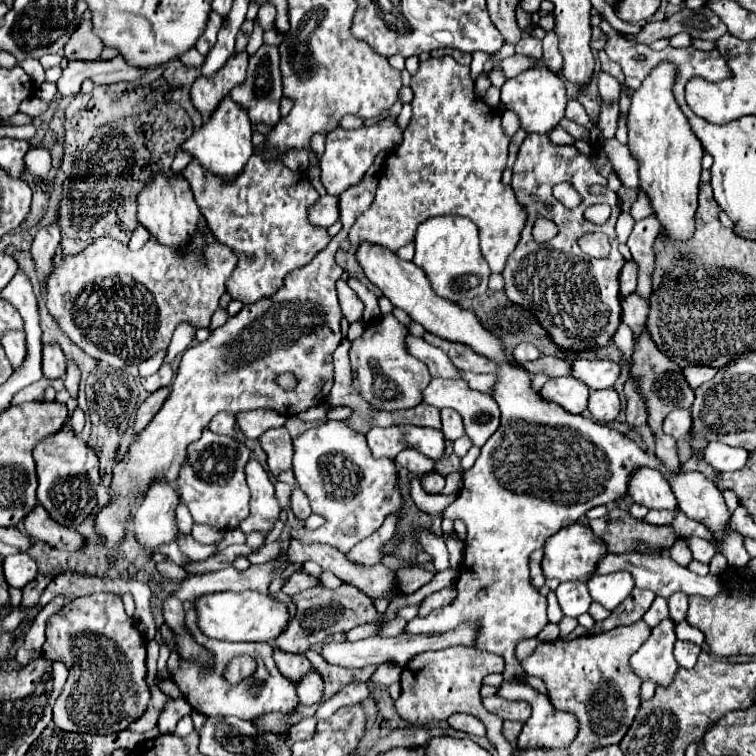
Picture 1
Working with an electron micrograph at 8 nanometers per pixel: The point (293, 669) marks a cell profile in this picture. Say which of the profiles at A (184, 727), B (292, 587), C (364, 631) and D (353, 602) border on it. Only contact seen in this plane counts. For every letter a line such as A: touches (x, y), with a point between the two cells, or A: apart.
A: apart
B: apart
C: apart
D: touches (288, 651)

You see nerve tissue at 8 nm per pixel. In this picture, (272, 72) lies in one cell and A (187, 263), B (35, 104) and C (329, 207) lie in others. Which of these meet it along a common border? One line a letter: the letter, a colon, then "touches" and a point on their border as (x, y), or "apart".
A: apart
B: apart
C: apart

